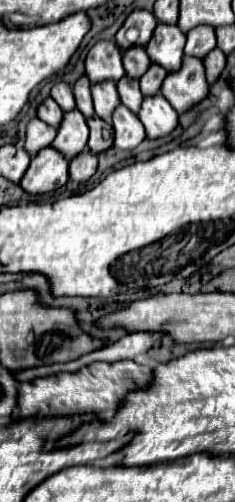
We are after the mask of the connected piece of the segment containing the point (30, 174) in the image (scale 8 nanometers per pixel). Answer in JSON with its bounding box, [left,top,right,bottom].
[21,147,69,195]

